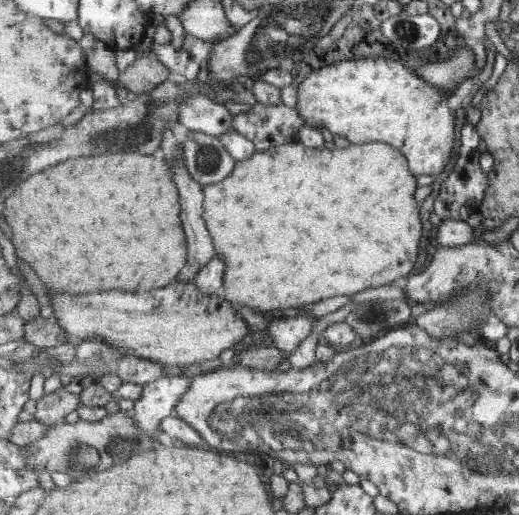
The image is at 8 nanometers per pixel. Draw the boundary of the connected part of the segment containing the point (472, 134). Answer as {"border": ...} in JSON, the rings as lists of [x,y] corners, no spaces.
{"border":[[[466,123],[461,129],[461,146],[459,156],[453,165],[453,172],[441,183],[439,194],[434,201],[434,211],[442,218],[442,221],[467,221],[473,213],[480,213],[483,199],[490,187],[490,178],[481,169],[481,154],[484,148],[476,126]]]}

